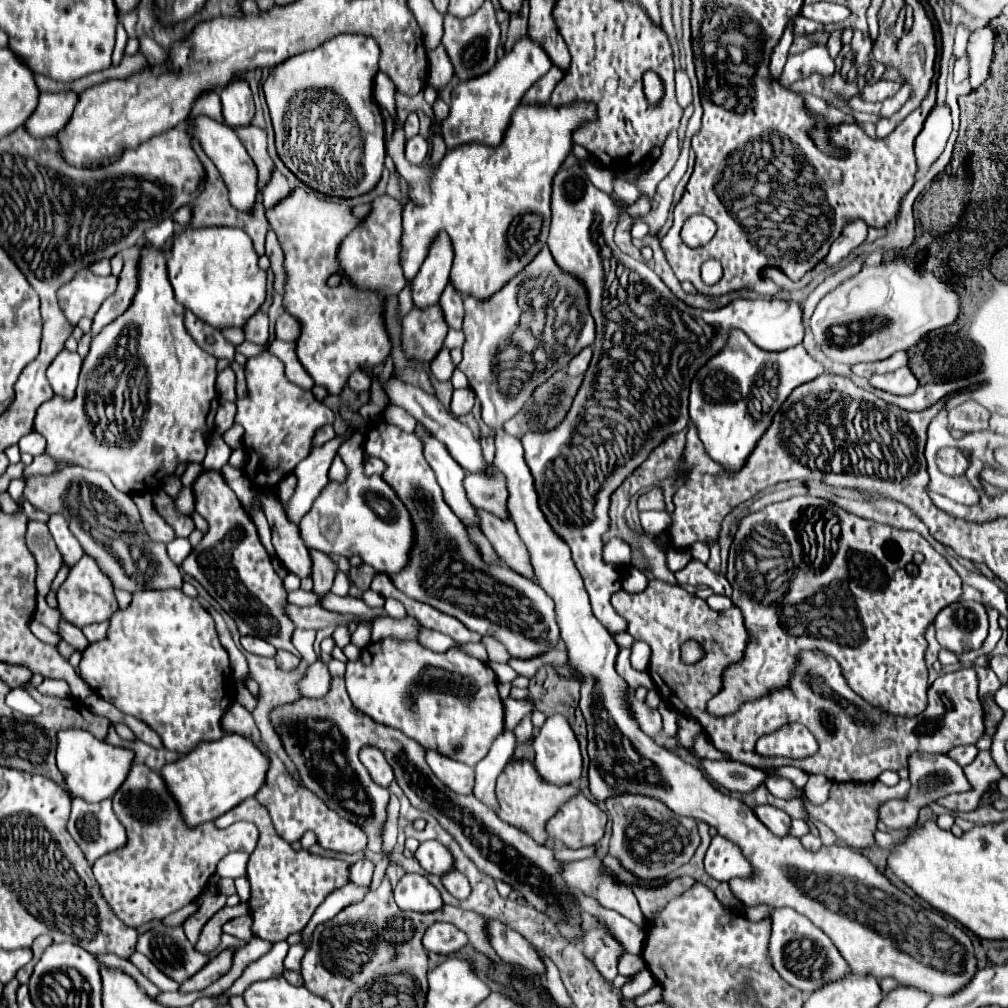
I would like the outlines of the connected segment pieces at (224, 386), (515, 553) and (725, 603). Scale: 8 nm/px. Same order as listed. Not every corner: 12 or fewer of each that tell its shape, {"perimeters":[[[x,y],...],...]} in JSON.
{"perimeters":[[[225,368],[217,376],[223,400],[235,402],[235,374]],[[479,510],[483,534],[511,570],[535,580],[515,524]],[[711,594],[707,598],[713,610],[723,612],[731,604],[729,596]]]}

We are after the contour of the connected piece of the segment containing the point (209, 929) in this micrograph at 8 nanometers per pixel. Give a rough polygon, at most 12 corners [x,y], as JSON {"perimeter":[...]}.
{"perimeter":[[245,902],[221,910],[201,930],[201,952],[219,946],[221,926],[248,913]]}

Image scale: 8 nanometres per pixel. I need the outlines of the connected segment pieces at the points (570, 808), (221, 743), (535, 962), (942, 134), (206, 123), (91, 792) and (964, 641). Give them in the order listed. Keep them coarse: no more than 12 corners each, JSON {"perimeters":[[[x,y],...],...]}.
{"perimeters":[[[579,793],[545,830],[577,850],[597,844],[607,814]],[[239,734],[201,742],[161,778],[195,828],[263,786]],[[487,922],[491,946],[503,960],[545,976],[539,952],[519,932]],[[935,104],[915,140],[917,166],[927,170],[951,136],[949,106]],[[205,114],[191,134],[219,168],[231,204],[247,212],[257,168],[233,128]],[[87,730],[57,734],[57,768],[71,798],[111,798],[131,750]],[[957,600],[935,618],[937,642],[955,654],[989,632],[987,608]]]}

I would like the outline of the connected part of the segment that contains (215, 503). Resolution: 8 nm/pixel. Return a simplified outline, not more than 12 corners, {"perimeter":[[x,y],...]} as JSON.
{"perimeter":[[221,472],[193,484],[207,520],[181,568],[279,650],[295,624],[251,516]]}

